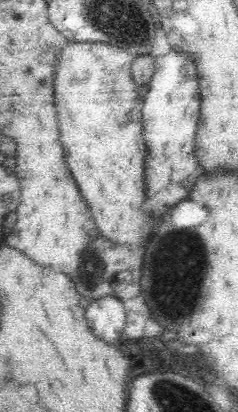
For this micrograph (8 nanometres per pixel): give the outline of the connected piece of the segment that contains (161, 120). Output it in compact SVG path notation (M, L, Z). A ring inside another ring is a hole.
M171 48L171 51L168 52L166 56L158 56L154 58L155 64L155 74L152 76L150 84L150 90L145 96L142 98L142 108L141 108L141 123L143 124L143 139L145 140L146 149L148 149L148 154L146 154L146 161L144 161L144 178L145 178L145 199L143 202L143 210L147 212L147 214L151 214L153 218L156 218L158 214L162 214L162 216L172 209L180 202L180 200L184 200L186 196L188 196L188 192L194 188L195 182L202 172L200 166L198 166L198 160L196 157L196 148L195 148L195 134L197 131L197 124L200 116L200 91L198 91L198 72L195 69L194 61L188 58L188 55L184 55L184 53L178 53Z

